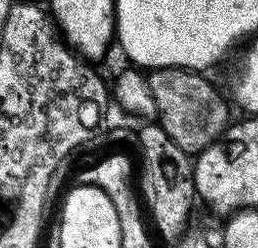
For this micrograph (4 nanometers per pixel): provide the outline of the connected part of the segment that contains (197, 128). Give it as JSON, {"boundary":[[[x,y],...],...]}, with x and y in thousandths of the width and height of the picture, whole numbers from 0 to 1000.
{"boundary":[[[601,278],[570,306],[566,331],[589,367],[589,391],[605,399],[612,464],[609,500],[636,528],[651,528],[651,560],[682,577],[713,613],[764,625],[783,617],[829,569],[845,565],[876,532],[876,508],[895,500],[891,440],[876,427],[868,395],[845,379],[845,359],[779,290],[744,278]]]}

